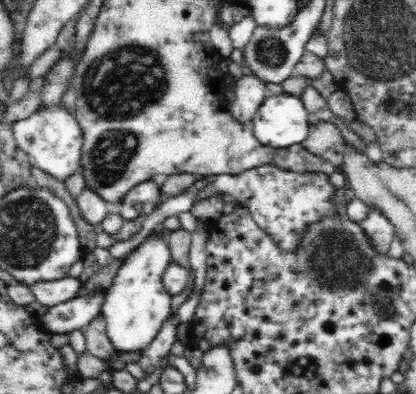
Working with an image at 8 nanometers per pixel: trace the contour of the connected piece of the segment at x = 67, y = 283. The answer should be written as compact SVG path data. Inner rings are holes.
M66 277L50 282L37 282L31 286L36 300L48 307L80 296L78 293L84 287L84 282L79 278Z

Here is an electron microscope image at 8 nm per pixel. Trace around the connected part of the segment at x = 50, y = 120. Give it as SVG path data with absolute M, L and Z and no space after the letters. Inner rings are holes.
M62 106L44 108L28 118L12 123L12 128L17 146L24 150L30 158L36 160L36 167L40 170L64 181L78 170L84 135L74 112Z

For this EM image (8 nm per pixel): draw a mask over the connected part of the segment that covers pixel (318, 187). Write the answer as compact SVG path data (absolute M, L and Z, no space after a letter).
M276 165L252 167L237 175L214 175L206 184L196 190L194 203L211 196L231 194L237 205L245 206L254 217L256 224L264 229L273 241L284 250L292 250L300 244L300 232L324 216L336 214L332 200L335 187L328 175L320 173L298 173L284 171Z

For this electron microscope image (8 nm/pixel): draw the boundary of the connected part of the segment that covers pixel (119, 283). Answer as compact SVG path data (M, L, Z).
M158 234L158 238L147 238L140 248L136 247L127 257L112 285L107 288L101 315L116 352L142 353L154 342L172 312L172 295L163 287L163 272L172 263L170 249Z

